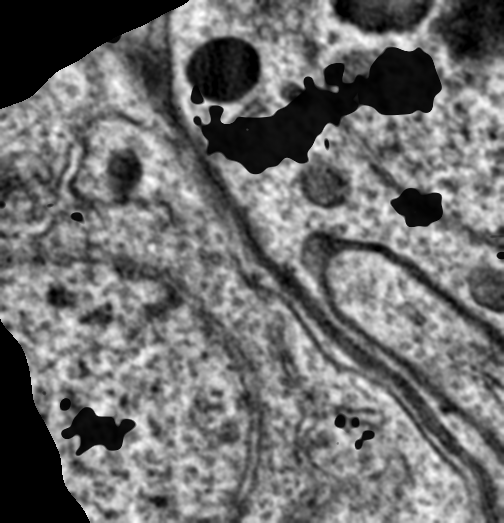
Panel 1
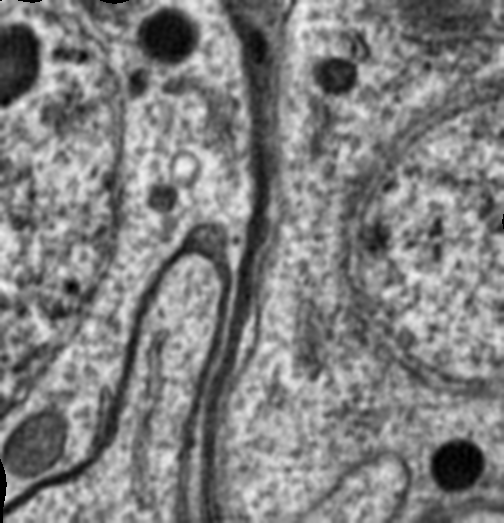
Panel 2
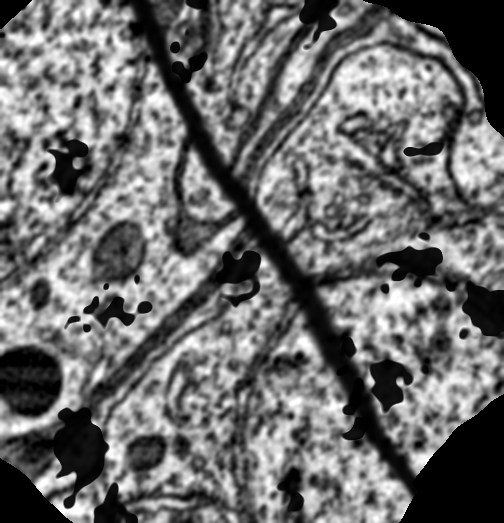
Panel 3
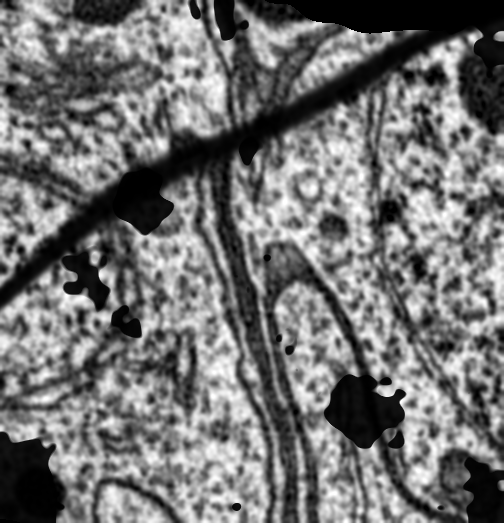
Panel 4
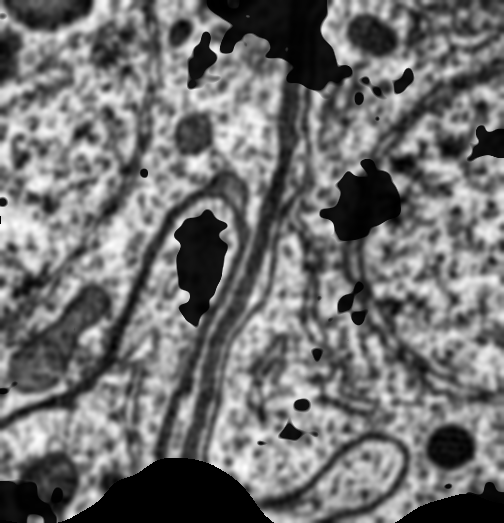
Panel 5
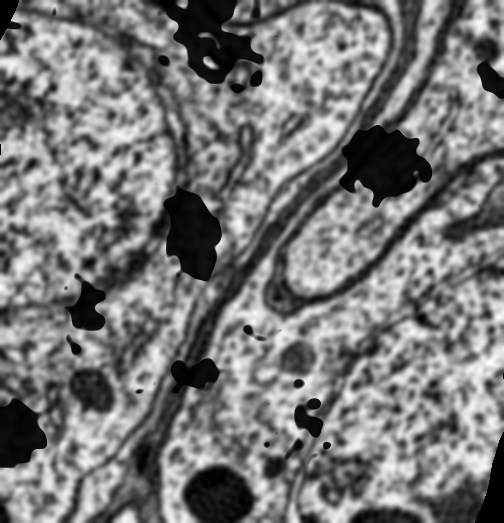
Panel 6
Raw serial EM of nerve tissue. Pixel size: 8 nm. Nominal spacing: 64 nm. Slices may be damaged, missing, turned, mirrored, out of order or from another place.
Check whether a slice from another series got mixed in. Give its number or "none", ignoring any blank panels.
none

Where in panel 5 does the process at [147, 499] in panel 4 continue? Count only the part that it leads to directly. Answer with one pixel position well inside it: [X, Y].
[367, 471]

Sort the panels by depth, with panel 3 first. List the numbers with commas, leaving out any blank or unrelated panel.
3, 1, 5, 6, 2, 4

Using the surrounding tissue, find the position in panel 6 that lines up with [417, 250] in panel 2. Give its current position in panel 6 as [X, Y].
[95, 192]

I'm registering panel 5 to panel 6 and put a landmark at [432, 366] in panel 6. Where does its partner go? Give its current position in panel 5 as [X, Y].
[67, 173]

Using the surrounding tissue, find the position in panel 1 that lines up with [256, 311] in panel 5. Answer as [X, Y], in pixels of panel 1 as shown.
[348, 374]

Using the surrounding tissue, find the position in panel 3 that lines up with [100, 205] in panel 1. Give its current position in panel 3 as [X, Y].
[197, 463]

